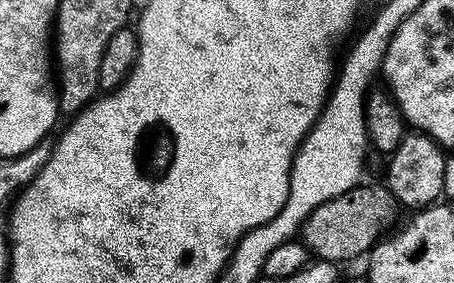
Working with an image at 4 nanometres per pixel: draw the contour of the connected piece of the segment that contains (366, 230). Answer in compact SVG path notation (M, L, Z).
M361 182L356 187L346 190L346 194L338 194L338 198L330 198L330 202L322 202L306 218L302 229L302 243L316 260L352 260L355 256L363 257L380 243L382 237L393 227L398 205L387 187Z

